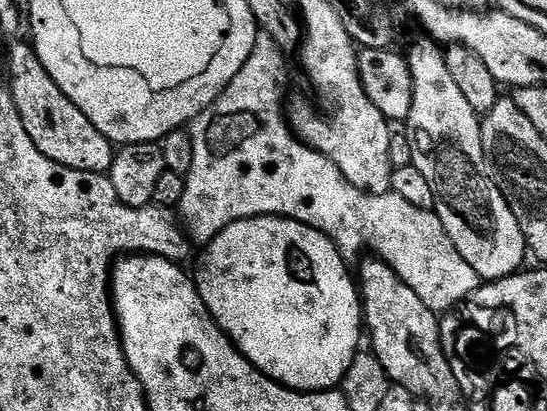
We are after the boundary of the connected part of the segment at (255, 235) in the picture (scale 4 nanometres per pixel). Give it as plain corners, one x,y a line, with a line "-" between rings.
249,217
240,219
224,231
217,233
214,238
201,250
202,258
198,261
198,273
193,274
194,284
198,287
200,299
204,299
204,307
212,315
212,319
230,337
231,343
249,359
266,377
278,381
286,389
296,389
299,393
324,393
334,391
343,384
346,372
352,366
353,359
360,352
358,340
364,337
364,306
360,296
359,286
349,269
347,258
320,231
308,227
299,221
287,217

